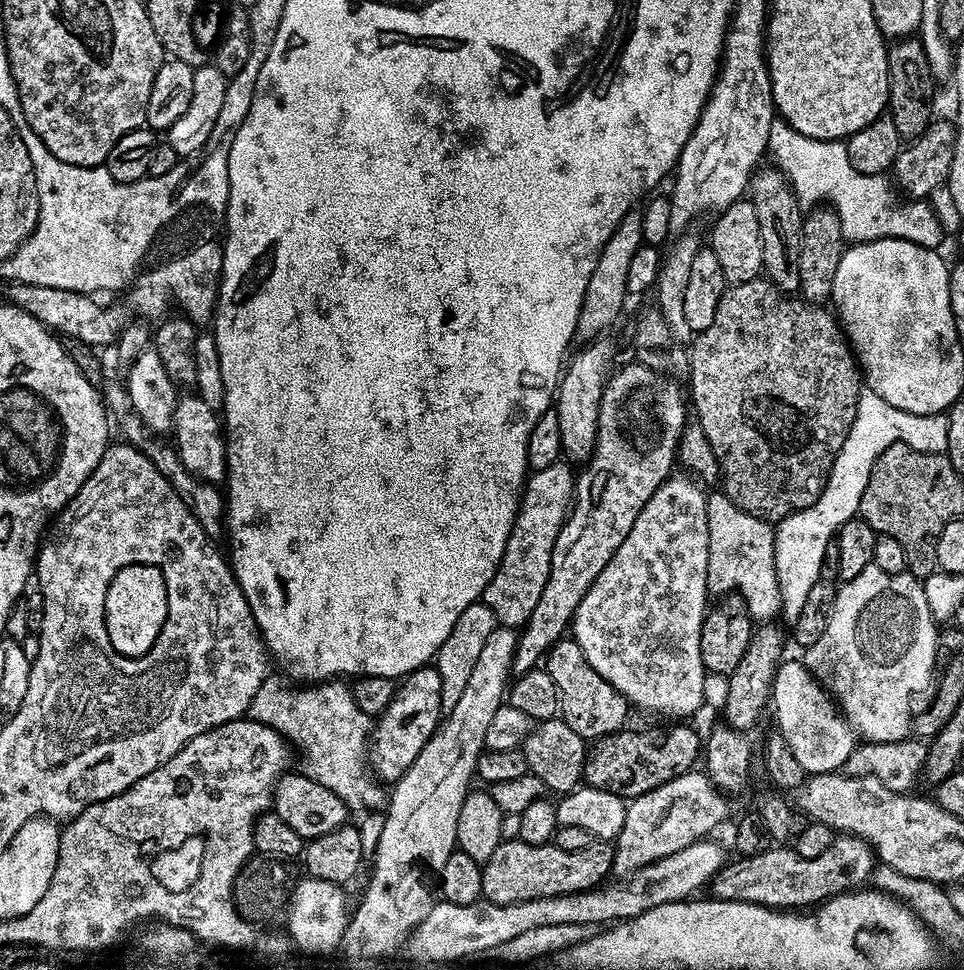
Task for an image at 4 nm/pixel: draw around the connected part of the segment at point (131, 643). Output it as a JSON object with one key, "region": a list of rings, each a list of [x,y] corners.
{"region":[[[130,562],[120,566],[118,578],[110,578],[104,590],[102,600],[102,618],[104,630],[110,646],[120,654],[140,654],[144,652],[166,614],[166,596],[168,596],[168,576],[170,570],[154,562]]]}

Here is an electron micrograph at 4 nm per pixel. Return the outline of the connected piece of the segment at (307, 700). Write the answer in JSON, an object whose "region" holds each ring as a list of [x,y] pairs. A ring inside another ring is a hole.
{"region":[[[270,674],[262,682],[258,694],[254,694],[247,715],[253,720],[270,726],[275,732],[279,732],[285,740],[291,742],[297,749],[300,747],[304,751],[304,760],[308,763],[307,775],[318,781],[322,786],[334,790],[334,794],[338,794],[338,798],[344,800],[344,805],[348,808],[349,813],[356,814],[363,808],[376,808],[380,803],[383,805],[386,796],[385,793],[380,792],[360,792],[360,787],[364,784],[364,768],[366,772],[364,759],[370,743],[374,720],[373,717],[366,715],[362,710],[358,710],[349,685],[340,683],[344,682],[316,682],[311,686],[293,686],[291,683],[288,683],[289,685],[283,684],[276,677],[276,674]]]}

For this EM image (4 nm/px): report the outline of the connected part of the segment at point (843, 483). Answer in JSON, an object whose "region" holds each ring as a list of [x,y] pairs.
{"region":[[[871,390],[860,393],[856,401],[856,421],[848,428],[842,442],[842,450],[828,475],[824,493],[814,502],[814,506],[800,512],[791,512],[775,525],[776,578],[780,587],[782,616],[788,622],[795,622],[806,606],[810,586],[822,579],[824,559],[830,556],[830,545],[840,530],[840,525],[853,519],[859,513],[860,499],[870,478],[872,463],[892,444],[910,444],[923,448],[925,452],[947,453],[948,421],[943,415],[919,416],[913,412],[903,412],[878,398]]]}

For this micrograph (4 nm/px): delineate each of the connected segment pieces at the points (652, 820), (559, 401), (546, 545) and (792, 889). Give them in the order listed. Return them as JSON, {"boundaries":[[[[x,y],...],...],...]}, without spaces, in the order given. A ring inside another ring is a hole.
{"boundaries":[[[[700,770],[683,772],[670,782],[635,797],[628,804],[626,822],[614,841],[616,857],[611,857],[611,871],[620,875],[617,877],[627,877],[656,860],[678,854],[678,850],[690,846],[695,840],[711,837],[712,831],[728,816],[727,798],[713,784],[711,776]]],[[[596,340],[593,344],[586,345],[576,357],[574,356],[567,361],[560,377],[554,411],[558,414],[558,426],[562,426],[563,455],[569,456],[567,459],[573,465],[584,466],[591,461],[592,453],[596,451],[600,399],[610,377],[608,367],[612,364],[612,344],[608,340]]],[[[558,462],[554,466],[546,466],[546,470],[532,472],[527,477],[520,510],[506,542],[500,568],[486,586],[482,597],[483,603],[494,610],[501,625],[519,629],[527,624],[534,606],[538,606],[538,598],[542,598],[542,590],[550,574],[554,542],[574,504],[574,472],[572,476],[571,470],[567,463]]],[[[853,834],[836,836],[820,856],[806,859],[790,846],[772,846],[752,856],[742,856],[724,867],[710,882],[711,895],[718,900],[741,900],[747,904],[763,904],[780,910],[800,910],[803,904],[816,906],[863,887],[876,867],[871,845]]]]}

